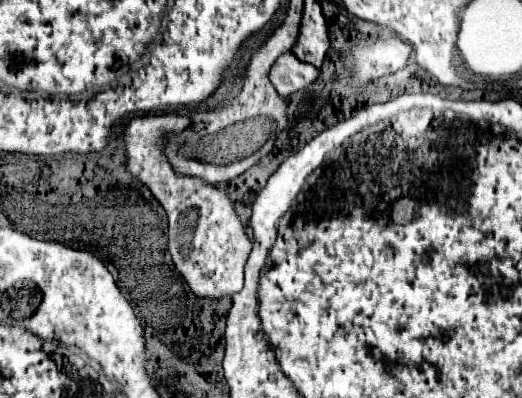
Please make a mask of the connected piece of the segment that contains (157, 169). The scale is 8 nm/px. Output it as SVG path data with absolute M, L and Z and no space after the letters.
M149 115L137 117L123 129L127 147L127 171L135 175L165 207L169 221L169 253L175 269L183 275L189 289L199 299L225 299L243 289L243 267L251 253L251 241L239 221L231 199L225 191L203 183L195 177L177 175L159 151L165 131L181 131L189 125L189 117L181 115Z

